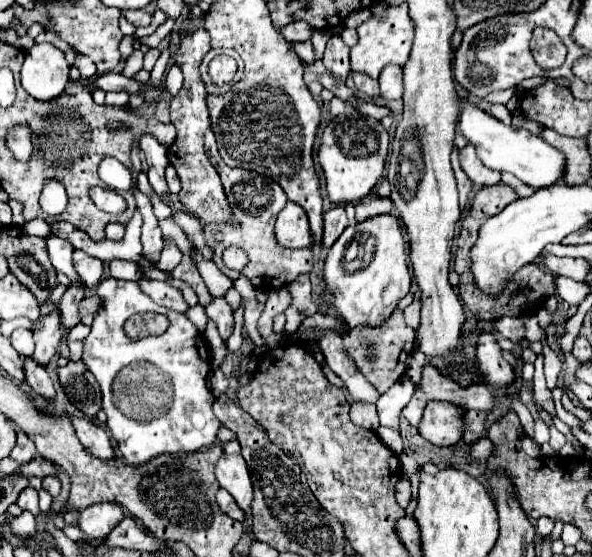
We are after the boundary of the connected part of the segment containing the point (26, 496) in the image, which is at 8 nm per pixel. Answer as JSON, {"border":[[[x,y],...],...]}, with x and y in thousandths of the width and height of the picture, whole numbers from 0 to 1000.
{"border":[[[46,873],[35,887],[32,887],[32,898],[29,905],[39,912],[39,916],[49,916],[56,919],[59,926],[66,923],[66,905],[63,905],[63,880],[56,873]]]}

